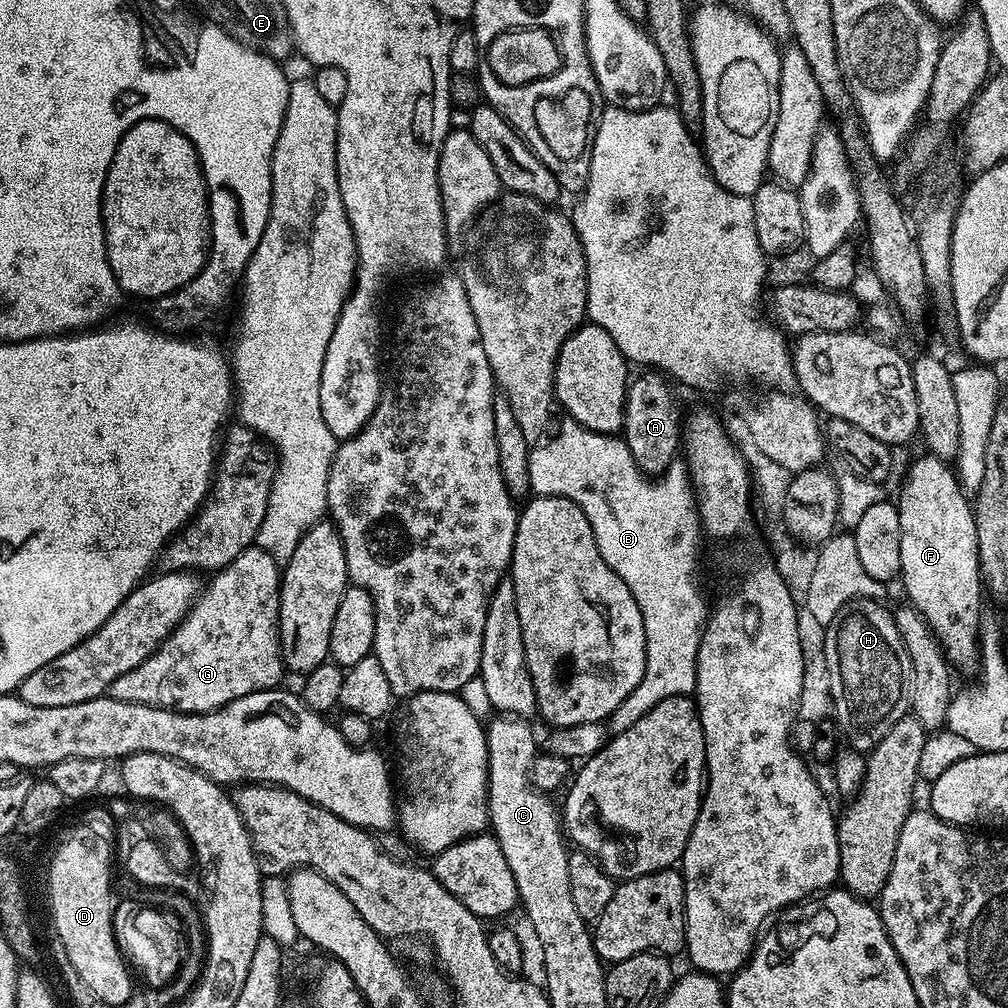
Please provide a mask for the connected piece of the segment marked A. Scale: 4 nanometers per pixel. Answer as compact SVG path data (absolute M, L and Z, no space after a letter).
M644 370L628 385L622 439L628 443L632 461L649 477L659 477L671 464L677 463L676 451L682 448L682 416L676 396L667 379L659 371Z

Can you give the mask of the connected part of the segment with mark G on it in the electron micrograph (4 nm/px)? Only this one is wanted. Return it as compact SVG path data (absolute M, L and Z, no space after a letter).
M253 546L247 548L242 554L238 554L238 558L234 558L234 562L230 562L226 567L219 569L219 571L209 579L213 580L210 581L209 584L207 581L207 583L203 585L200 595L197 596L195 602L192 603L191 610L185 614L184 621L161 642L155 654L148 656L146 662L134 666L134 670L122 674L122 678L118 678L112 683L110 689L111 696L113 696L115 700L121 700L122 702L138 702L139 704L149 704L150 706L158 706L159 708L173 708L175 712L213 712L251 692L261 692L267 688L277 687L277 685L281 683L280 675L285 675L286 672L284 659L280 657L281 575L281 565L273 556L266 554L266 550Z

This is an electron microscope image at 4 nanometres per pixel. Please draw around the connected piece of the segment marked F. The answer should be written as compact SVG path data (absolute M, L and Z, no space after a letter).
M923 454L908 468L898 499L898 518L901 519L900 576L904 580L907 603L926 618L930 630L936 636L949 665L975 669L980 662L980 592L982 577L979 566L978 538L976 537L976 513L964 495L953 465L937 456Z

